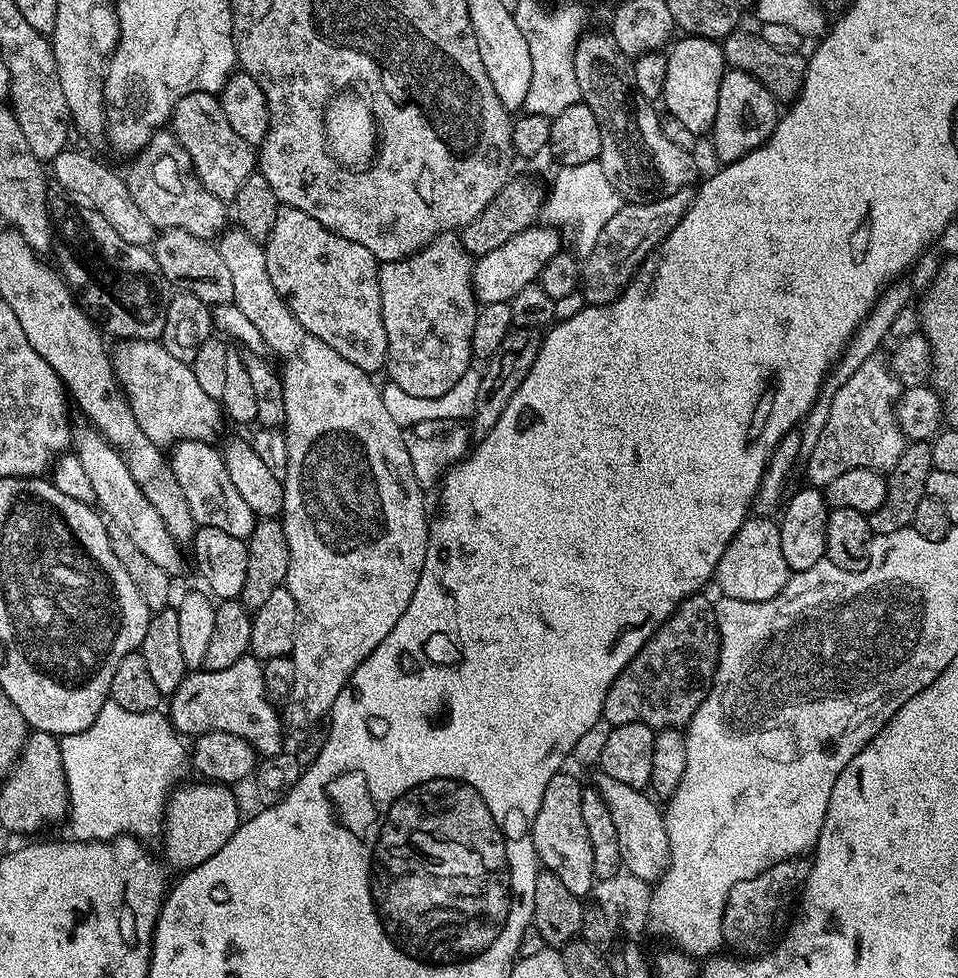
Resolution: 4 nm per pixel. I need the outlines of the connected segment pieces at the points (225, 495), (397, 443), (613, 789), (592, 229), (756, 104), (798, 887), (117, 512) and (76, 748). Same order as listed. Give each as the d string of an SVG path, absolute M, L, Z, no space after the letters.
M177 440L170 448L174 478L178 478L178 486L182 486L182 494L186 494L186 502L190 505L190 514L194 514L199 527L214 526L226 530L226 534L234 534L234 538L247 541L258 518L250 506L246 506L242 494L238 494L226 470L223 451L216 446L207 440Z
M232 226L221 231L218 237L218 247L230 270L230 282L234 285L231 303L236 304L238 310L242 310L242 314L246 314L246 318L250 318L250 322L254 322L254 326L258 330L262 330L265 345L271 351L273 348L277 358L284 363L282 379L284 381L284 397L286 398L286 414L282 430L287 438L288 469L283 479L282 523L290 546L290 570L286 587L290 590L290 594L294 594L300 621L296 627L296 637L291 654L294 662L294 686L283 705L285 708L282 708L282 716L289 729L307 730L319 725L322 721L320 719L323 716L325 719L331 713L334 698L338 698L338 694L342 694L342 690L348 685L348 680L354 674L354 670L358 670L358 666L375 650L378 642L382 642L382 638L386 638L386 634L390 634L390 630L394 630L394 626L398 626L398 618L402 618L402 614L406 614L406 606L410 606L410 602L414 598L414 590L418 590L418 578L422 578L422 566L426 562L430 512L428 516L427 510L424 509L426 492L420 486L418 478L415 477L410 454L407 453L405 433L396 425L394 418L390 418L386 405L382 403L380 388L372 381L375 379L358 366L354 366L354 362L346 362L346 358L342 358L342 354L338 354L338 350L326 346L326 342L322 342L322 338L314 338L314 334L310 334L310 330L306 330L302 326L302 322L298 322L298 318L294 318L294 314L288 309L286 302L278 294L278 290L274 290L274 282L270 282L270 274L266 270L264 244L261 241L250 238L250 234L246 234L246 230Z
M603 774L597 775L597 777L594 787L602 794L606 806L610 806L614 826L618 826L621 865L628 869L630 874L637 875L644 881L659 880L668 868L668 855L670 854L670 842L666 838L666 826L661 805L656 805L657 801L647 791L634 786L626 786L626 782L618 782L618 778Z
M599 160L582 162L582 166L563 166L559 169L556 181L547 191L542 220L561 233L572 235L571 247L581 257L588 256L594 250L594 242L598 242L598 234L602 234L602 226L618 214L622 207L622 197L610 182L606 170Z
M733 68L725 71L722 86L718 86L718 114L714 114L714 126L710 133L712 148L724 164L733 164L738 158L750 154L772 137L778 119L778 101L758 78Z
M800 858L780 860L754 878L746 878L735 884L726 898L726 910L722 914L724 944L732 947L731 951L736 954L763 953L789 923L797 907L804 880L808 877L808 869L809 865Z
M84 426L81 432L79 429L75 433L74 453L78 461L82 462L82 467L86 470L91 485L94 486L95 503L99 511L111 523L122 526L122 531L134 541L138 550L142 550L142 554L146 554L146 558L150 558L150 562L154 562L154 566L162 566L162 570L176 574L180 568L181 545L170 534L166 522L162 520L162 514L154 510L150 498L146 498L146 494L142 494L142 490L134 482L124 457L104 439L100 432L88 426Z
M108 699L90 727L78 734L59 737L62 766L68 783L71 835L75 839L115 840L117 836L134 836L148 842L151 836L161 835L168 798L185 779L183 776L190 772L189 749L180 733L173 728L171 719L162 713L160 710L125 710Z

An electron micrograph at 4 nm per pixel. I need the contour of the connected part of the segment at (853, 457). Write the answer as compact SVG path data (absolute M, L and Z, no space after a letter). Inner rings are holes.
M880 358L870 359L862 366L858 366L858 370L850 374L846 386L842 386L838 394L834 394L834 402L830 406L830 418L826 418L826 426L822 426L818 446L814 446L814 450L807 453L807 483L823 490L830 482L834 482L834 478L846 474L846 470L872 468L881 474L891 470L898 462L898 458L902 458L906 447L906 441L896 417L896 404L900 401L901 391L902 385L897 375L885 361L883 364Z

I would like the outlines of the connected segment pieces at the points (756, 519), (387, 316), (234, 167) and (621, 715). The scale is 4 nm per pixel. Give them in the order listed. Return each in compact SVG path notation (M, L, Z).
M749 515L726 546L716 567L714 584L720 587L721 597L738 598L742 602L762 602L774 598L786 586L790 569L782 554L780 525L775 519Z
M445 234L442 236L435 236L432 241L425 248L421 248L419 252L412 256L407 256L401 260L390 260L380 264L380 297L382 298L382 326L386 326L386 342L388 343L388 358L386 361L387 379L391 383L404 384L408 388L406 394L416 392L414 398L442 398L440 392L446 394L446 390L450 390L450 386L455 386L458 383L458 378L462 378L466 374L466 370L472 366L473 354L473 334L474 334L474 318L476 317L476 310L478 301L476 292L472 289L472 266L474 260L469 256L464 245L460 243L459 235Z
M195 92L186 94L174 106L170 131L178 138L178 142L190 154L192 169L196 176L219 200L235 201L238 190L242 190L242 182L250 178L258 168L258 156L253 145L246 142L235 132L234 126L222 110L219 99L210 92Z
M704 594L686 597L672 616L634 654L606 694L603 719L609 725L642 722L657 730L683 729L702 706L720 661L716 606Z

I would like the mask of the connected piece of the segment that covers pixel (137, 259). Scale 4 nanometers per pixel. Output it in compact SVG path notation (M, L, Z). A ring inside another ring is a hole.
M53 195L48 208L55 263L64 280L75 289L83 307L99 321L105 333L113 332L121 341L159 341L174 292L168 289L170 282L162 274L151 247L126 242L102 214L60 196Z

